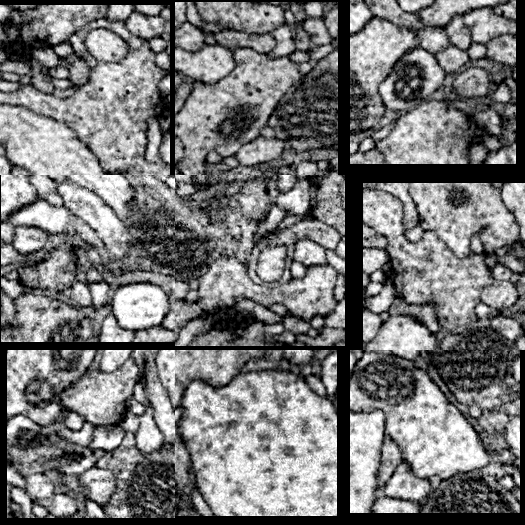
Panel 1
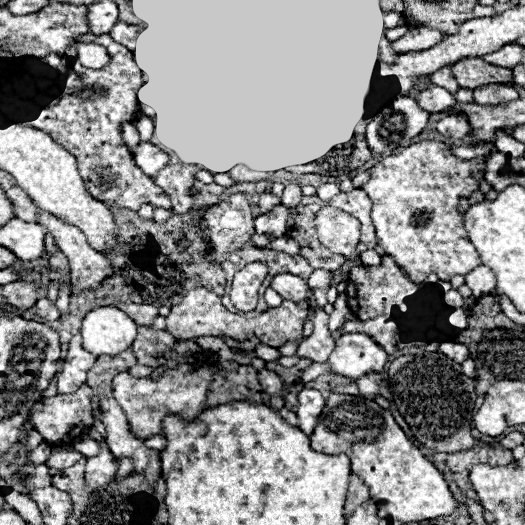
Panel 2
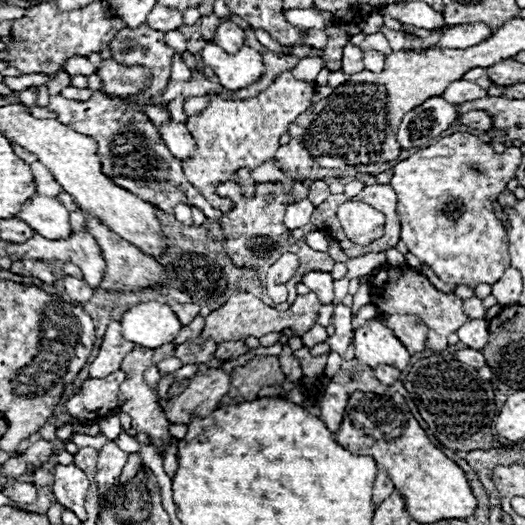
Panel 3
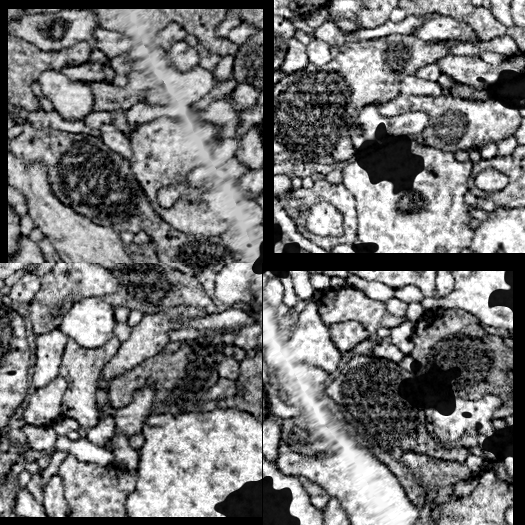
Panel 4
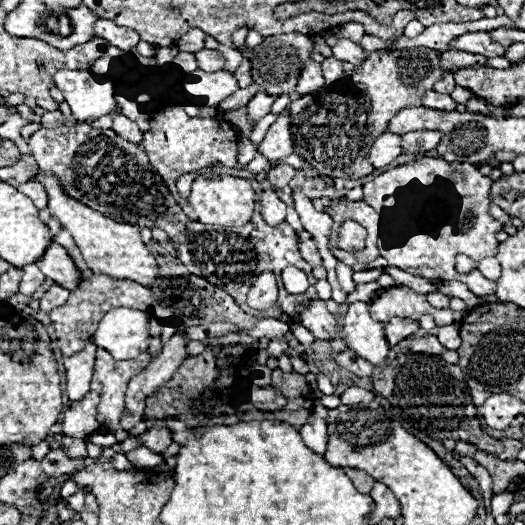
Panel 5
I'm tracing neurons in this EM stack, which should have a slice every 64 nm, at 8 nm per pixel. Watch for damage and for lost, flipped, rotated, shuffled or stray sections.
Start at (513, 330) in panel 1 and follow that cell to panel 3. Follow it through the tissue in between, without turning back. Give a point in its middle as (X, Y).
(473, 358)

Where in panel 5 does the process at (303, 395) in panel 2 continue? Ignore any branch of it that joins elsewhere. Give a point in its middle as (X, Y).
(315, 433)

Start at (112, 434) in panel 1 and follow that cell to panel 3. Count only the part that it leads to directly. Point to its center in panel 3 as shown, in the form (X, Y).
(82, 441)

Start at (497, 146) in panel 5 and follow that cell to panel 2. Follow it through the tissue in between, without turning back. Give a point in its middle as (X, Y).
(485, 121)

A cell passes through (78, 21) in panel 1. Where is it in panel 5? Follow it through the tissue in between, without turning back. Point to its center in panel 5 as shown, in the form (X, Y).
(15, 66)

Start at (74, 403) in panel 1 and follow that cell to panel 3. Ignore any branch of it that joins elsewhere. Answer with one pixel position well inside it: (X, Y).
(98, 398)

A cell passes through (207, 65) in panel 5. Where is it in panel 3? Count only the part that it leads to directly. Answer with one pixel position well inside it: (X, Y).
(230, 37)

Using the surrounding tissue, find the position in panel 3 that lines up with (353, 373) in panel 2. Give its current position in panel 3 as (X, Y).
(374, 368)

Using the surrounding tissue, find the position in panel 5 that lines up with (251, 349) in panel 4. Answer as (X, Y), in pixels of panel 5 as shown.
(281, 355)

